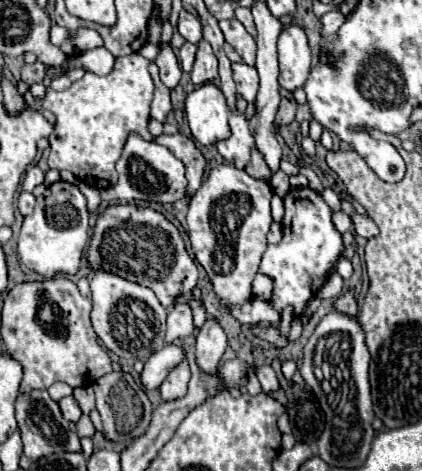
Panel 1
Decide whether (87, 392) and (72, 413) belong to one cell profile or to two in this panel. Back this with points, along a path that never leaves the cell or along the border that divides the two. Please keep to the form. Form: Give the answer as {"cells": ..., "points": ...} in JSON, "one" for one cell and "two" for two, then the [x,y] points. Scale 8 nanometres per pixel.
{"cells":"two","points":[[73,395],[73,397],[76,399],[76,402],[78,402],[78,406],[80,406],[80,408],[82,409],[83,413]]}

